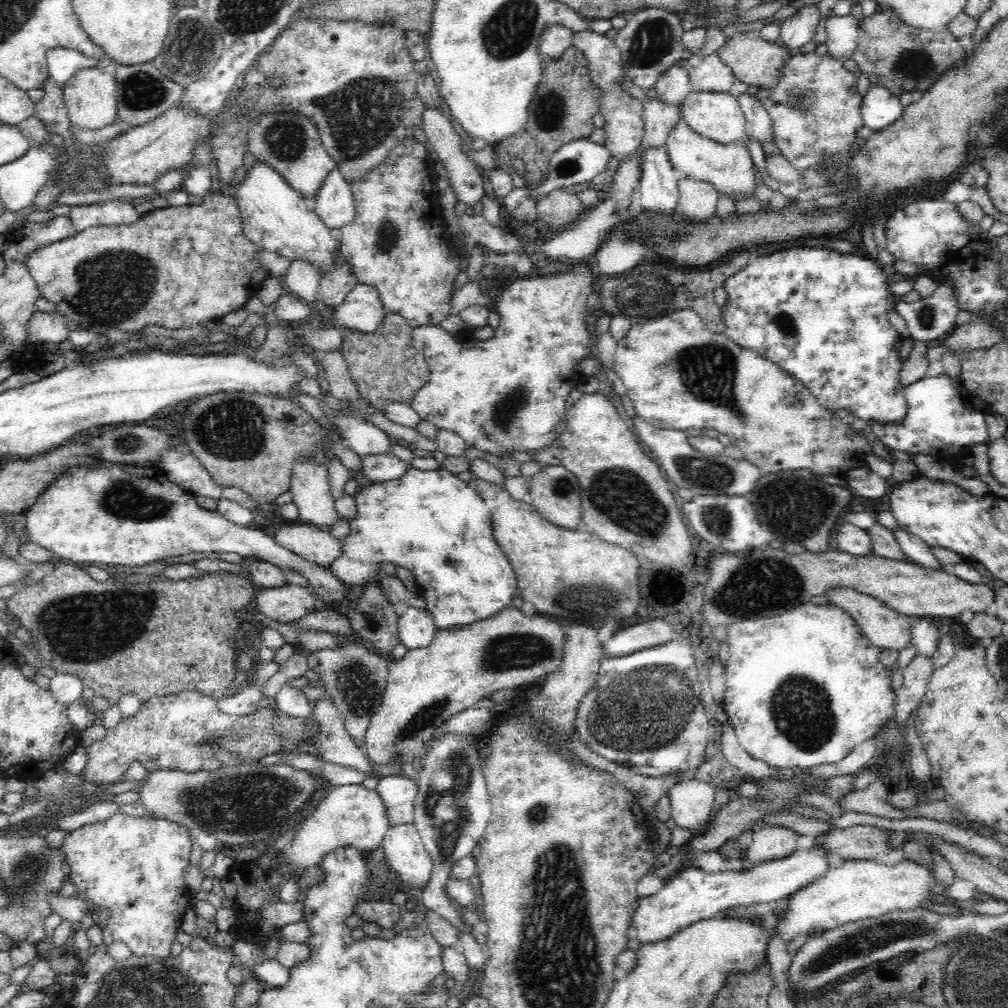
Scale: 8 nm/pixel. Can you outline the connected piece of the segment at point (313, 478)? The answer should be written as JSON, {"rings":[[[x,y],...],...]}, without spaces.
{"rings":[[[300,459],[293,466],[292,472],[290,489],[299,517],[296,522],[323,529],[332,527],[339,520],[339,515],[334,509],[334,499],[330,495],[330,484],[327,478],[326,465],[318,464],[316,460],[312,459]]]}

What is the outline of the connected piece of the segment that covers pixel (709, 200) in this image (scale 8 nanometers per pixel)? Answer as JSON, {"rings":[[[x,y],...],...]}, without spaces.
{"rings":[[[682,176],[679,177],[677,185],[681,194],[677,210],[684,215],[684,219],[688,219],[690,223],[703,223],[715,215],[719,198],[718,191],[712,185]]]}

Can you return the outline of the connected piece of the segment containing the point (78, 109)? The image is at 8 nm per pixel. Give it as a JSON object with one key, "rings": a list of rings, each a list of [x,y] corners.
{"rings":[[[98,67],[82,68],[70,76],[62,86],[62,94],[71,124],[82,130],[98,130],[112,124],[117,114],[116,85],[115,78]]]}

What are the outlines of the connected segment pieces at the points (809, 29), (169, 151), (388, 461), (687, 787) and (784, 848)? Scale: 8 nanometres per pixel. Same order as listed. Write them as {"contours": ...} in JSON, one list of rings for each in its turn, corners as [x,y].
{"contours":[[[[804,5],[799,13],[791,19],[786,19],[779,26],[780,44],[789,54],[797,53],[802,46],[812,41],[820,20],[818,7]]],[[[178,108],[168,109],[154,120],[132,127],[126,134],[108,142],[104,154],[104,178],[110,184],[150,184],[165,177],[170,168],[179,168],[192,161],[196,138],[208,138],[212,126],[210,116],[190,116]]],[[[393,453],[363,456],[362,466],[366,478],[378,482],[400,479],[410,467]]],[[[693,779],[670,787],[666,799],[671,803],[672,820],[691,835],[702,832],[710,823],[715,790],[715,786]]],[[[785,826],[762,827],[753,833],[752,844],[745,852],[748,862],[765,862],[784,859],[797,850],[798,834]]]]}

